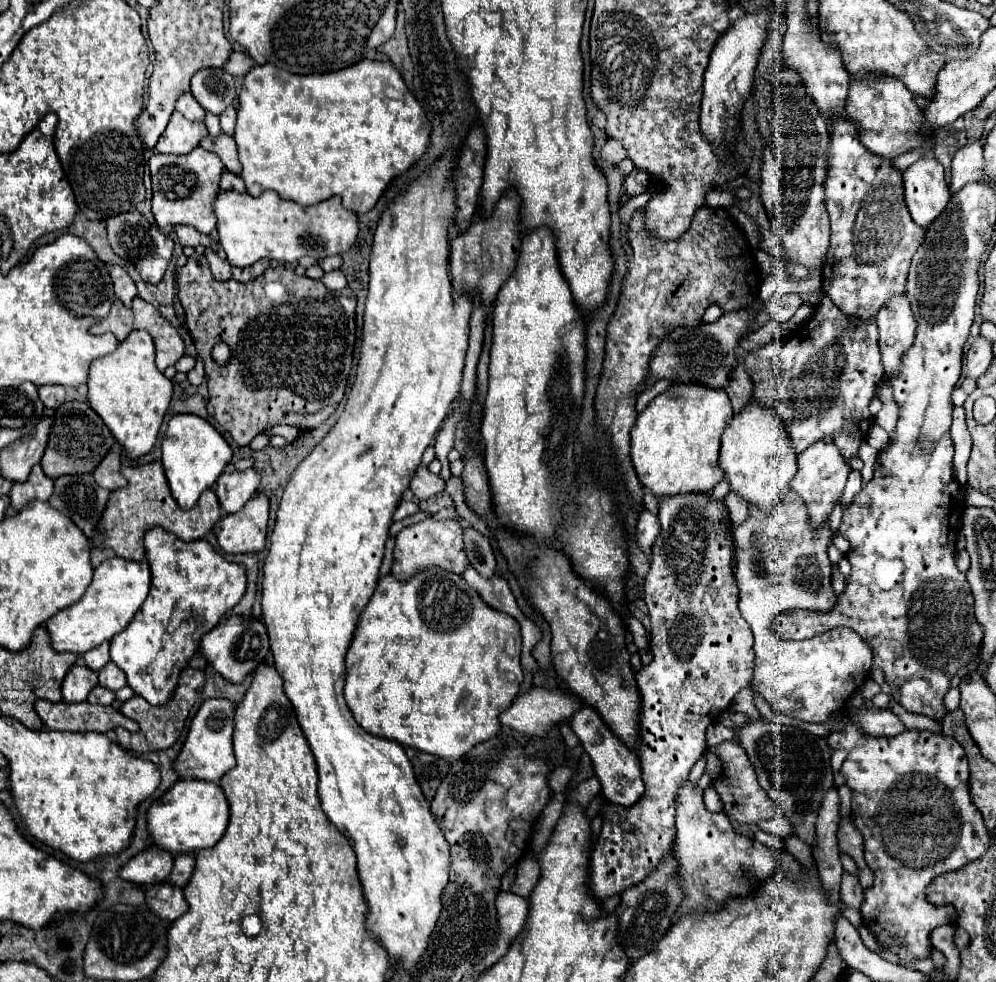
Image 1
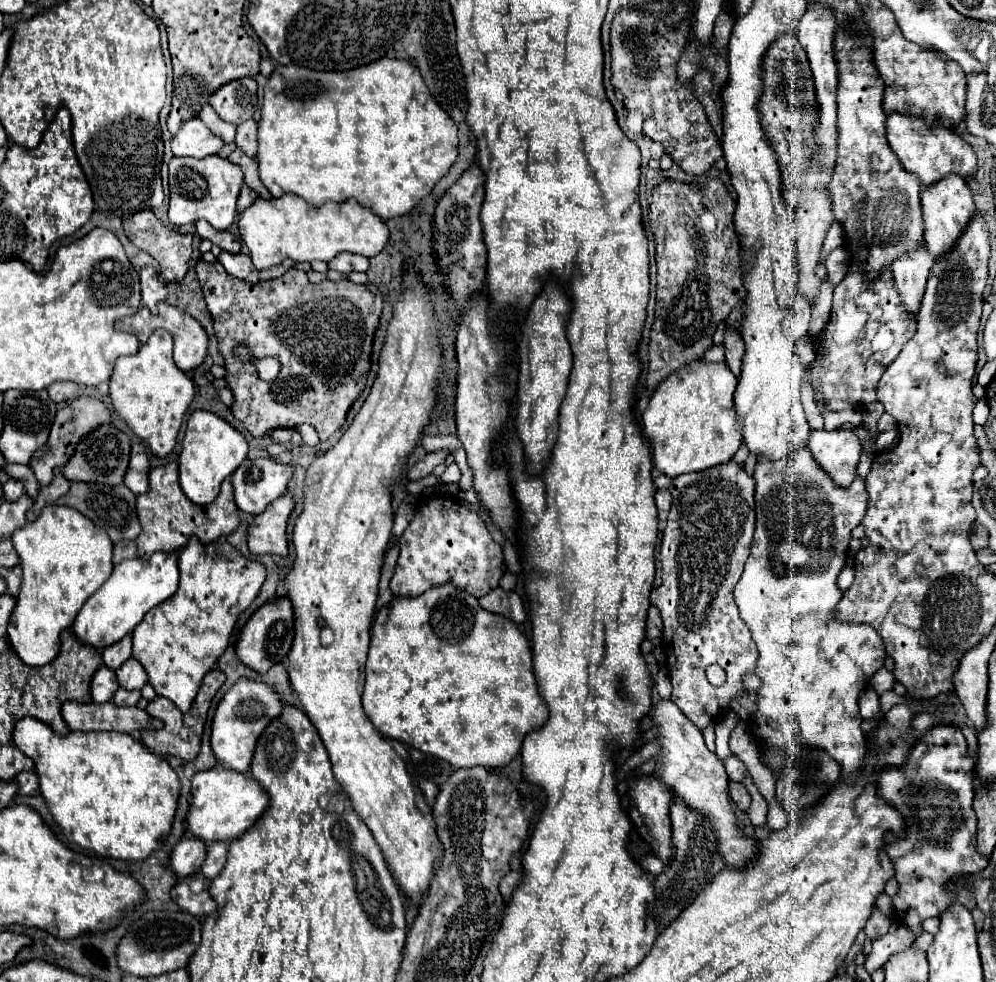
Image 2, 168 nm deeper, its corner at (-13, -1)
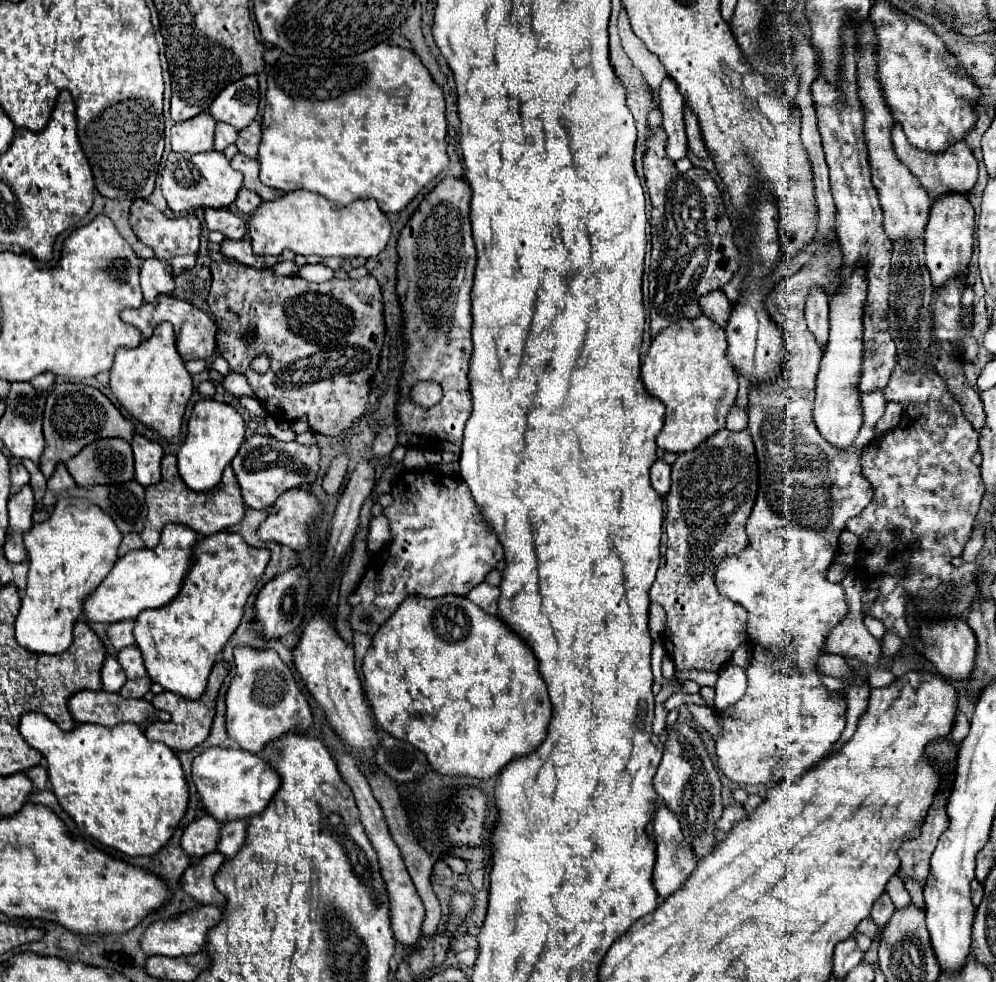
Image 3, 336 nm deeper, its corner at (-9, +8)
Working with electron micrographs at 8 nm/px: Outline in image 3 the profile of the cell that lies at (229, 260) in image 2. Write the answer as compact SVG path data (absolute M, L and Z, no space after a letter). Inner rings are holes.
M224 240L222 242L222 254L228 256L228 258L234 258L238 260L240 264L246 264L246 266L252 266L252 268L266 268L266 262L264 262L264 256L256 256L252 252L252 244L248 240Z

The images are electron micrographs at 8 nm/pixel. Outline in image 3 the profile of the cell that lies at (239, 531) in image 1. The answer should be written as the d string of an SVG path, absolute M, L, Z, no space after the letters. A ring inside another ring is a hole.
M294 488L282 494L268 510L268 518L258 528L262 540L274 540L296 552L310 544L308 528L320 518L322 504L304 488Z

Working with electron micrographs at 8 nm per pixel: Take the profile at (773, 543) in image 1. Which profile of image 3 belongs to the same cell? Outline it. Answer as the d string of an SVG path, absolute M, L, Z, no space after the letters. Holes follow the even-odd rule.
M828 236L826 238L826 250L820 250L820 252L814 252L814 256L794 274L790 276L788 280L784 280L778 290L774 290L768 298L766 298L766 312L770 314L770 318L778 324L778 328L782 330L782 338L784 338L784 346L786 346L786 362L778 374L776 380L770 380L770 382L762 382L758 386L750 386L750 392L748 392L748 412L750 412L750 420L748 420L748 430L752 432L752 440L754 440L754 446L756 446L756 454L758 454L758 468L760 468L760 490L758 490L758 496L756 496L756 504L752 508L752 514L748 516L746 520L746 534L748 534L748 546L736 554L726 554L718 566L716 566L716 572L714 572L714 582L718 586L718 592L724 594L726 598L738 602L740 606L746 608L746 612L750 614L748 616L748 638L750 638L750 648L752 648L752 660L746 668L746 674L748 674L748 690L746 694L732 706L724 708L722 712L718 712L718 724L720 724L720 734L714 738L716 742L716 758L718 758L718 768L732 780L732 782L738 782L738 784L748 784L748 786L758 786L758 784L766 784L766 782L780 782L780 780L796 780L800 778L806 770L810 770L820 758L824 758L832 746L838 742L844 726L846 726L846 698L840 696L840 694L834 694L834 692L828 692L820 680L820 672L816 668L816 660L820 656L820 652L824 652L824 640L828 636L828 632L840 624L844 620L844 616L848 614L848 604L846 604L846 598L844 598L844 590L840 584L830 584L826 580L826 570L828 566L832 564L834 556L838 554L838 538L846 526L846 522L854 516L858 516L858 512L864 510L866 504L870 504L872 500L872 490L870 490L870 482L866 482L866 478L862 478L862 472L860 472L860 456L862 456L862 450L860 448L846 448L846 450L840 450L836 446L832 446L830 442L826 442L822 438L822 434L818 432L814 420L812 420L812 404L814 404L814 380L816 380L816 374L818 374L818 364L820 364L820 358L822 358L822 350L820 346L814 342L814 338L810 338L810 330L806 328L806 322L804 322L804 304L806 304L806 298L810 294L812 288L820 286L824 292L826 288L832 284L832 282L838 282L840 280L840 270L842 270L842 250L838 246L838 240L834 236ZM788 644L794 644L792 652L786 652L786 646ZM786 662L790 662L792 666L788 668L788 674L786 672Z

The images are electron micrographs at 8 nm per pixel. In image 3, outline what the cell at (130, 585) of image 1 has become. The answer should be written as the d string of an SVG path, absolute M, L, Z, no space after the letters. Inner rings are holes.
M168 524L162 532L160 544L152 550L140 548L128 552L124 558L118 558L110 574L104 578L102 586L86 600L84 614L88 620L112 624L118 620L134 620L146 608L162 608L172 602L190 570L194 558L194 546L198 542L198 534L184 524Z

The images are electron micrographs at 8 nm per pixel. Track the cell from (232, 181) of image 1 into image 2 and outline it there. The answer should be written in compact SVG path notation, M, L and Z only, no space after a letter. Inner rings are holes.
M244 185L240 189L240 197L238 197L238 211L242 211L244 207L250 207L256 199L258 199L258 193L254 189L250 189L248 185Z

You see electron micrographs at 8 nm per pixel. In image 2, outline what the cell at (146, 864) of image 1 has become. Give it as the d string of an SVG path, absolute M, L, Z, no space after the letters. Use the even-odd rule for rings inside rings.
M182 837L180 843L172 849L166 867L180 879L190 877L200 871L204 857L206 857L206 843L198 843L198 839Z

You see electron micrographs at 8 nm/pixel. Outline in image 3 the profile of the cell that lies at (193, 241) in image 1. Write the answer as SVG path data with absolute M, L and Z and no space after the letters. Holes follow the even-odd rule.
M206 208L204 218L206 218L206 226L208 226L210 232L218 230L230 240L244 238L244 234L248 230L246 222L238 214L232 214L226 208Z

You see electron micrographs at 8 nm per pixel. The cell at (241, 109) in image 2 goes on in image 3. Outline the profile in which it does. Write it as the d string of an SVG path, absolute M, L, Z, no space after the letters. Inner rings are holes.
M246 76L222 90L212 102L210 112L216 122L226 122L236 130L246 128L258 114L258 80L256 76Z

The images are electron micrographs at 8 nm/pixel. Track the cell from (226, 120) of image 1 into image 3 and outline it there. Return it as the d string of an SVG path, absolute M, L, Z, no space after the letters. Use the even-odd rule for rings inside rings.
M254 120L246 130L242 130L238 134L238 150L248 156L248 158L258 158L258 144L260 144L260 138L262 138L262 128L260 124Z

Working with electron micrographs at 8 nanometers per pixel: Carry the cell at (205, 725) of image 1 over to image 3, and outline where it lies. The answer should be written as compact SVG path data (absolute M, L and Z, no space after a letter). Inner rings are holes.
M236 646L236 676L226 694L226 728L228 736L240 748L260 754L272 740L294 732L308 732L312 726L312 710L302 692L294 668L284 664L274 650Z

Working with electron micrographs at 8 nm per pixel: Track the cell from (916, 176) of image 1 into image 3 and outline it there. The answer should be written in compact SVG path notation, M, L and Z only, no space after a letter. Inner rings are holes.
M950 194L938 198L930 210L930 220L924 232L926 240L926 266L932 276L934 288L944 286L954 278L968 276L972 258L972 238L974 236L974 208L962 194Z

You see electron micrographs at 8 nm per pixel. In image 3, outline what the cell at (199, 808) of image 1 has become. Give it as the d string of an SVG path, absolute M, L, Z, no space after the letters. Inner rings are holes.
M212 746L194 758L192 778L202 796L206 812L218 822L226 824L230 820L244 820L262 812L272 800L274 792L280 788L280 778L274 768L268 766L260 756L246 752L242 748L220 748Z

